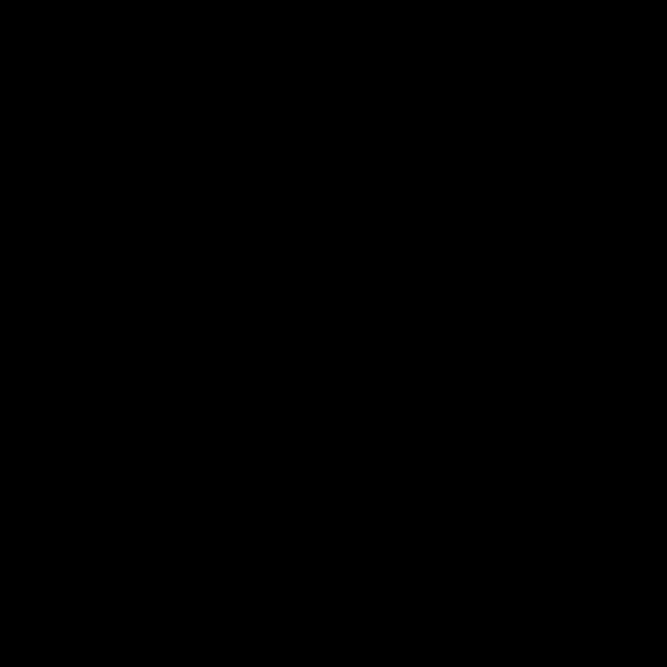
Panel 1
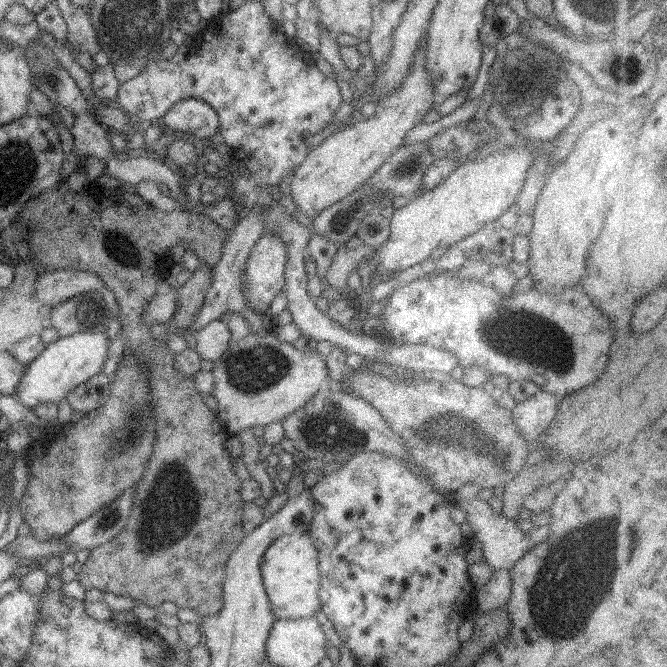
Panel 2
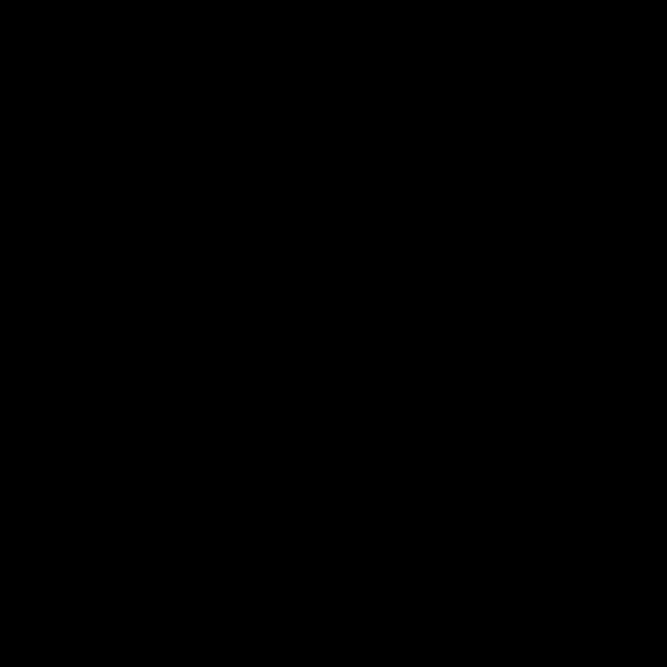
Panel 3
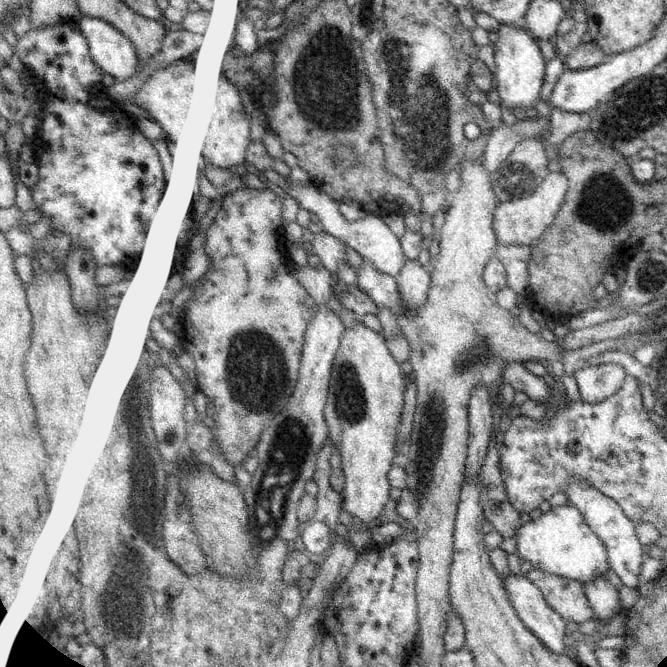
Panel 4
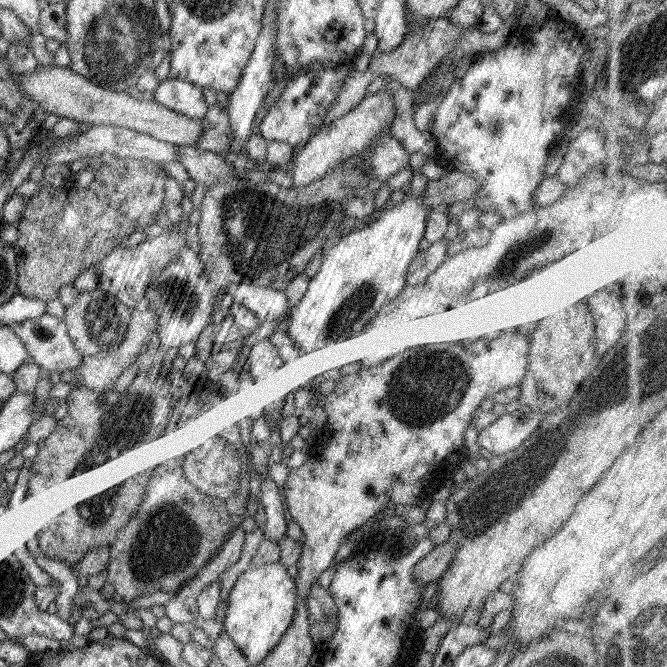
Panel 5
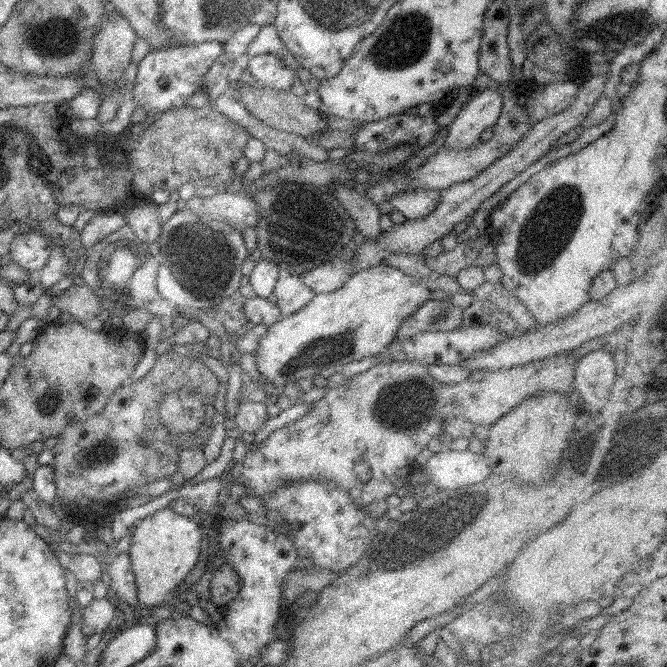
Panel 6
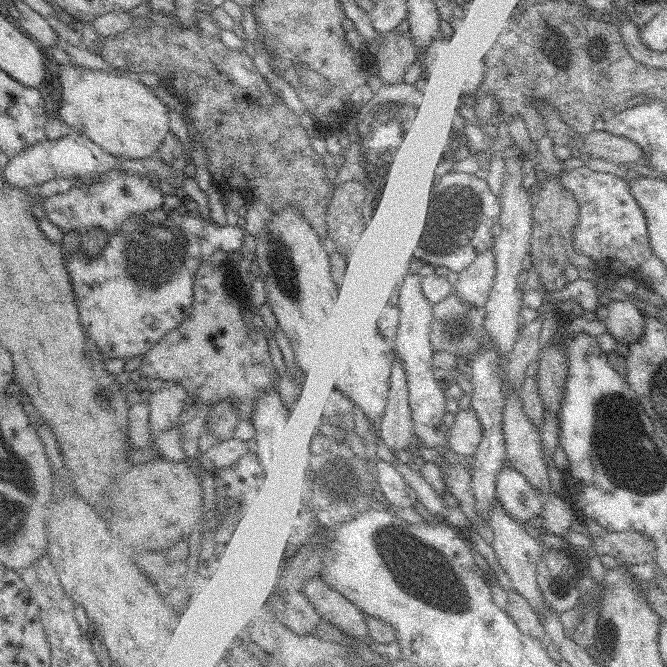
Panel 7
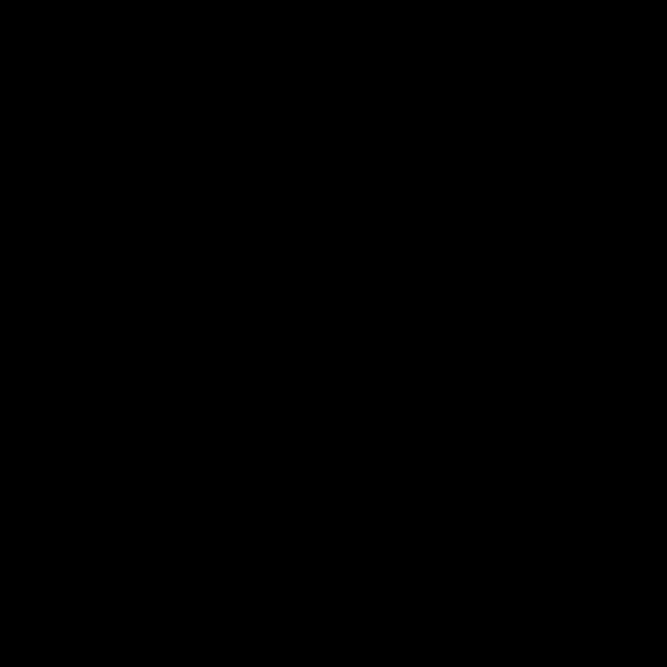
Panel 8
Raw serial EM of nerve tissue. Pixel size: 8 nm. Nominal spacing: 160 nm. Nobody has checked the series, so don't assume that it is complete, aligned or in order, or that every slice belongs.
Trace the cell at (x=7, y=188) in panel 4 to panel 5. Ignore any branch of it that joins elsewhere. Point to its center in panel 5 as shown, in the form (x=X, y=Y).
(x=474, y=659)

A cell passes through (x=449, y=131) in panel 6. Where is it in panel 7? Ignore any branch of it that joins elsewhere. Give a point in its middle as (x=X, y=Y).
(x=519, y=498)

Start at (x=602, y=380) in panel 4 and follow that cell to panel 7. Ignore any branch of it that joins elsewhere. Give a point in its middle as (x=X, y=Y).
(x=626, y=321)

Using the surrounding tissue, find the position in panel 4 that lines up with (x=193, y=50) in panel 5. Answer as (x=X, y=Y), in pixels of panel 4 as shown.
(x=631, y=426)

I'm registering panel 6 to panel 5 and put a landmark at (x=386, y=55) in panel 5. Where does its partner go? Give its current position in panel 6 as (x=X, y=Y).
(x=480, y=114)

